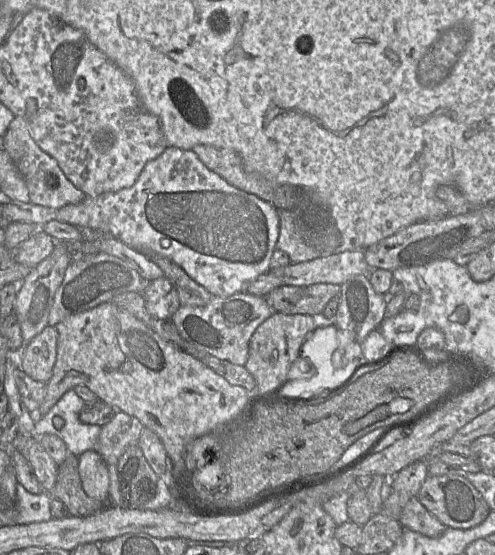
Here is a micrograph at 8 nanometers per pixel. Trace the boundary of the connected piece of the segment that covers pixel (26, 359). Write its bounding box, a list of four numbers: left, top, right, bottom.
[20,326,57,383]

